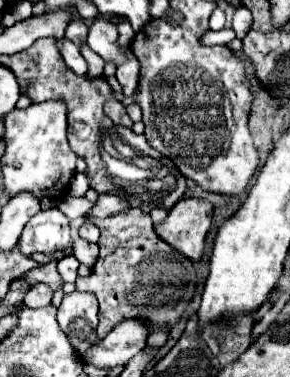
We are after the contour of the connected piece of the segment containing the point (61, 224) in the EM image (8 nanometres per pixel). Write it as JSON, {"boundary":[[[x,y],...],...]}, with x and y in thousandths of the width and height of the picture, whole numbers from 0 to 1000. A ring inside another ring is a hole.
{"boundary":[[[197,546],[141,557],[79,605],[66,631],[72,674],[103,682],[121,668],[221,668],[245,650],[241,615],[238,584]]]}

